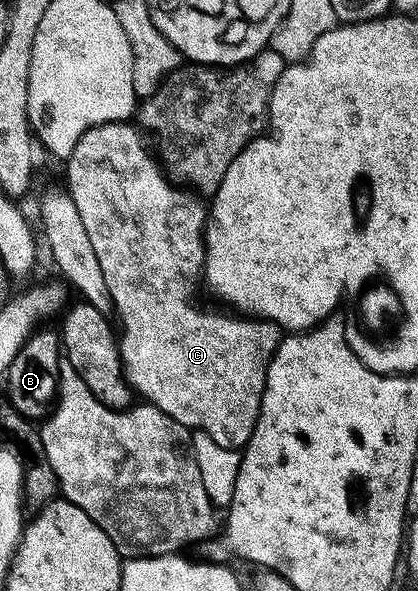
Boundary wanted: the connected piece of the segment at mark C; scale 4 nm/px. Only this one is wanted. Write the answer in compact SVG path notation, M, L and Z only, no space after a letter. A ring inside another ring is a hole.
M113 120L111 124L97 124L84 134L80 134L72 154L65 157L64 160L64 164L66 164L64 187L69 192L72 202L76 202L76 210L80 210L80 218L84 221L84 231L88 233L88 239L92 242L92 250L96 252L96 262L100 262L100 274L104 274L104 286L108 288L113 315L118 315L118 324L122 327L122 336L120 332L116 340L118 353L122 356L122 372L126 376L127 385L137 395L139 392L142 395L139 397L145 403L155 404L160 410L164 410L164 414L168 414L188 430L208 434L208 438L212 438L212 442L220 442L220 446L242 450L250 441L254 423L258 421L258 407L262 401L262 387L266 381L266 371L284 332L270 320L251 318L245 314L235 314L230 310L217 312L214 308L198 308L197 302L194 301L194 283L197 280L199 283L202 276L202 263L206 257L204 233L208 208L201 195L167 179L161 163L156 159L155 153L151 149L150 152L146 149L141 135L143 136L143 133L130 122Z

